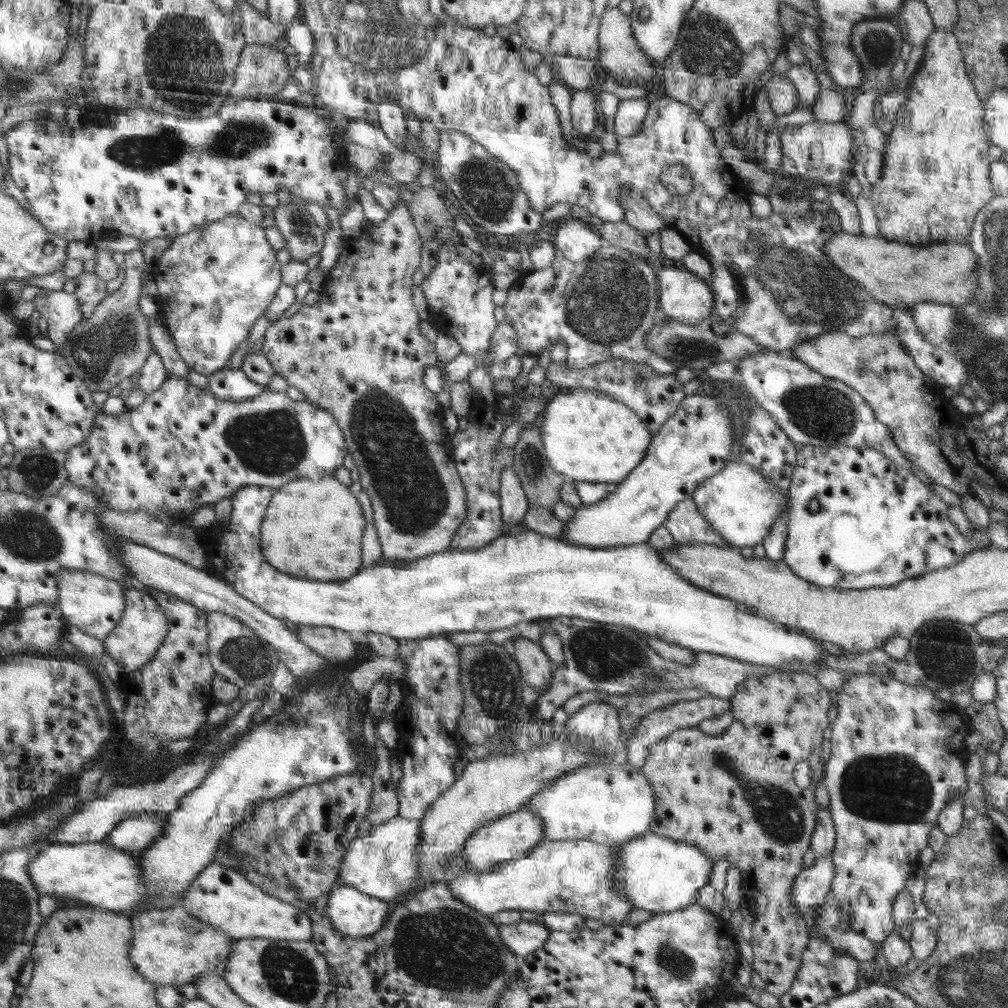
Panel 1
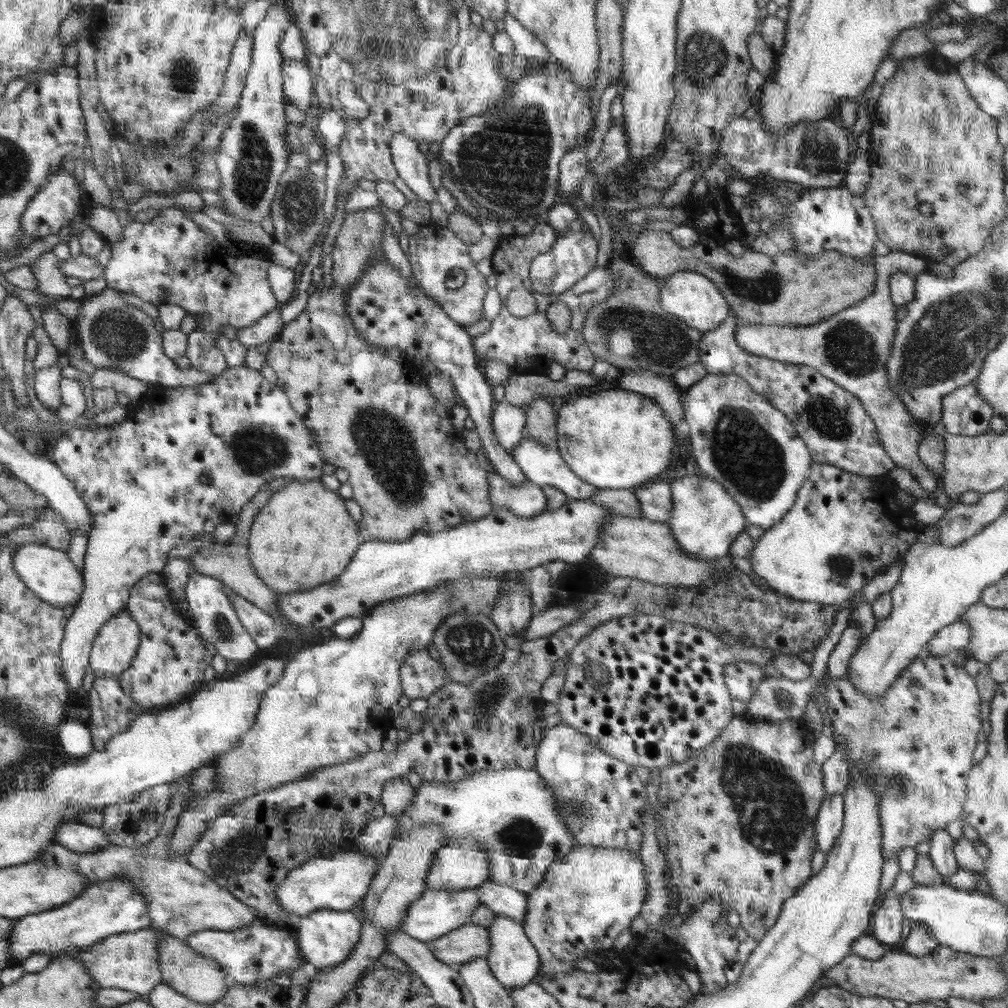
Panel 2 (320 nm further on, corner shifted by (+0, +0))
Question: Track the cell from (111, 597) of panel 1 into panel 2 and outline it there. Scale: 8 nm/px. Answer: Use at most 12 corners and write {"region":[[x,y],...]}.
{"region":[[28,543],[14,572],[43,601],[82,598],[83,573],[66,552]]}

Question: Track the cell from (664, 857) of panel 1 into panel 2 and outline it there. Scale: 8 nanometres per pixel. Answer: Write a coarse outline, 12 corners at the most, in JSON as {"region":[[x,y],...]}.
{"region":[[576,846],[527,894],[541,974],[611,953],[647,900],[638,852]]}

